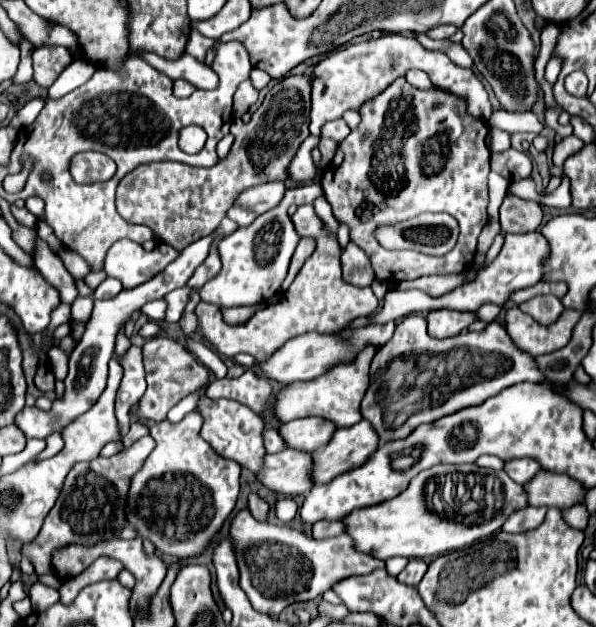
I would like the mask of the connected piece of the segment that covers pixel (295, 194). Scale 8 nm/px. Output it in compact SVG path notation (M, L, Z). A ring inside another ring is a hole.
M317 183L301 185L295 189L287 189L281 202L273 209L259 215L249 227L241 227L219 243L221 255L221 271L211 281L207 281L201 289L201 297L205 303L213 303L217 307L239 307L239 305L255 305L265 303L277 295L291 261L291 255L299 243L299 235L289 219L288 209L295 205L312 204L319 195L323 195Z

